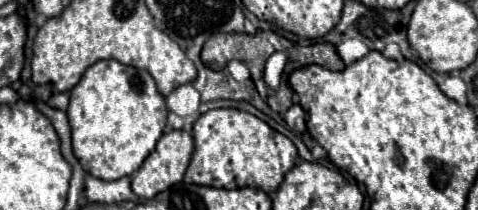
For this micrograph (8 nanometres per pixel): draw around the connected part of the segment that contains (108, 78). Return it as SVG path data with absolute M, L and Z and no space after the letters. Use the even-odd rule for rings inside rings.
M115 59L97 61L85 71L81 81L69 91L69 97L71 101L67 107L67 117L71 125L73 155L79 159L81 167L97 179L115 181L115 179L135 173L145 161L145 157L155 149L159 137L163 135L169 111L165 105L165 97L157 91L155 81L147 71L139 71Z

